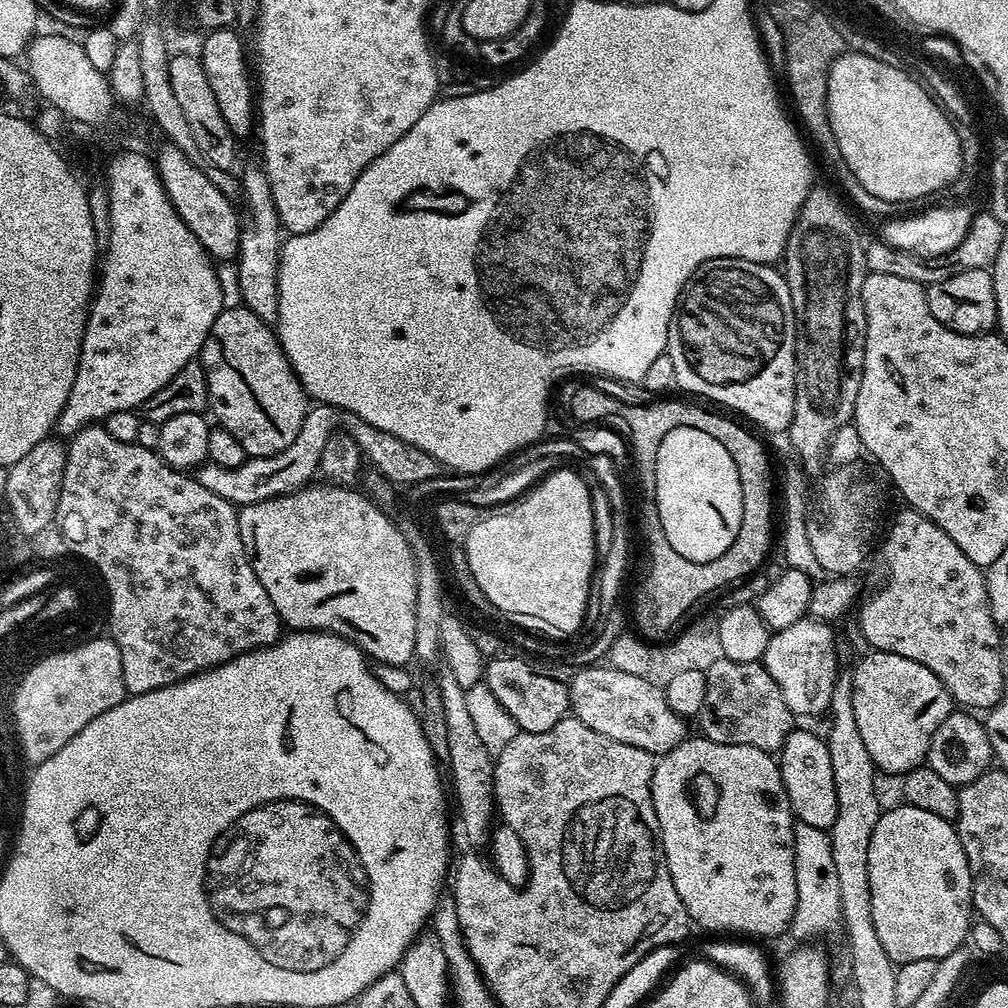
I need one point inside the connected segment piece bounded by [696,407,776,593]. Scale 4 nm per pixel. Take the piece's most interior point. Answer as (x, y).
(750, 550)

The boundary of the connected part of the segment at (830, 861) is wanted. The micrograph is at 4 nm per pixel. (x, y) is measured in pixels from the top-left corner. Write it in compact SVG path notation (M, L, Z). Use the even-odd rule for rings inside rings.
M796 824L794 830L794 874L798 882L798 902L796 913L790 925L791 935L796 935L800 942L808 942L811 936L820 936L841 923L840 895L838 894L838 873L834 867L834 854L830 850L830 838L825 829L809 824Z

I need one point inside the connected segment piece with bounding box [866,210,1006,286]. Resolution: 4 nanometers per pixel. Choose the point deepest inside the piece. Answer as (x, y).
(980, 247)

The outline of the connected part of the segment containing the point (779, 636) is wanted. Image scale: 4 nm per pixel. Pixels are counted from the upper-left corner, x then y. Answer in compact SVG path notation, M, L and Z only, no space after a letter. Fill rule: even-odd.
M804 617L794 622L793 625L777 629L767 643L766 654L763 658L763 666L777 682L782 690L786 706L790 707L795 717L816 716L831 707L833 688L836 685L836 678L840 674L838 669L838 654L836 652L836 638L833 628L827 621L816 620L812 617Z

